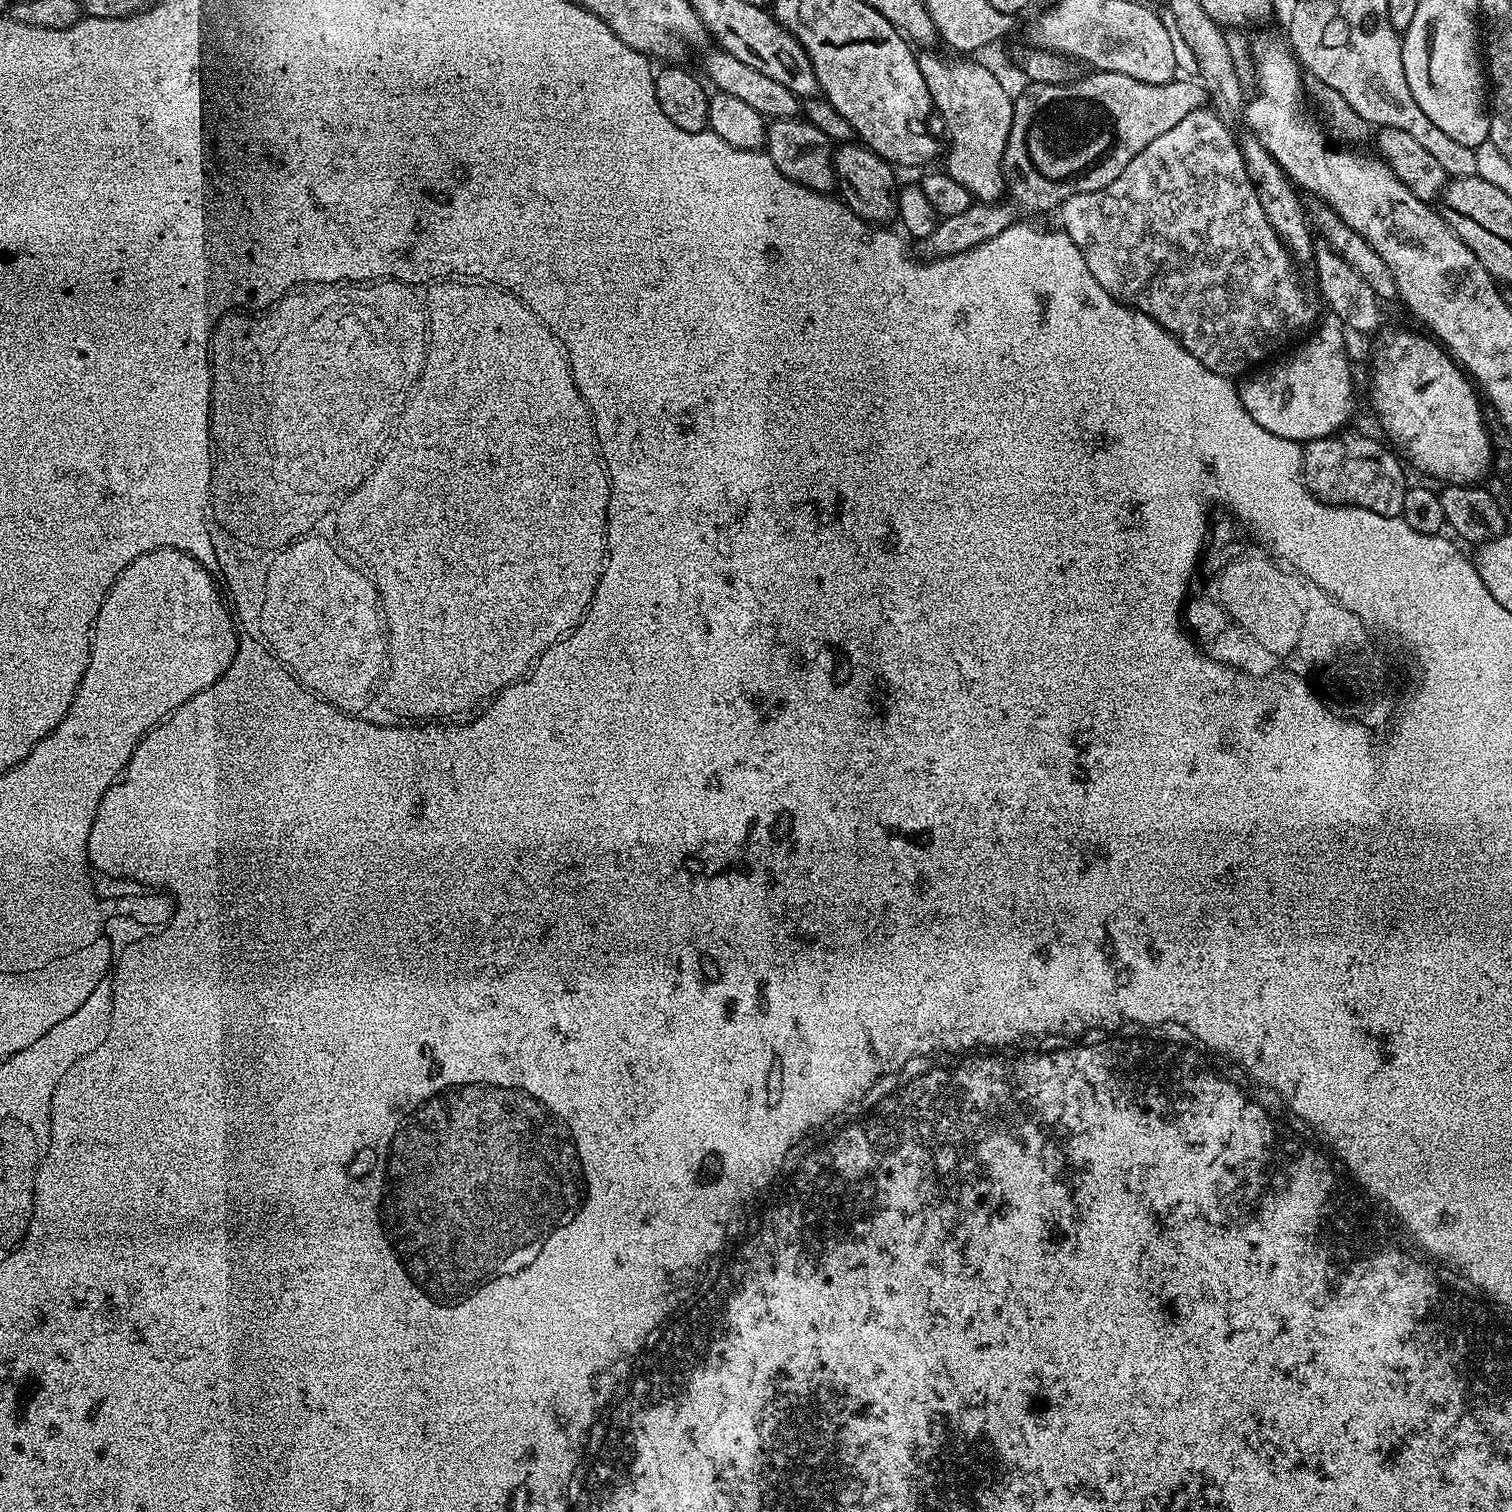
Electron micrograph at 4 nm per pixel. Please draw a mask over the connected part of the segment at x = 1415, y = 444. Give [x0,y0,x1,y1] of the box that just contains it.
[1372,328,1493,486]

